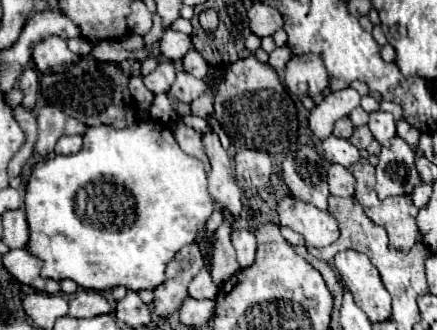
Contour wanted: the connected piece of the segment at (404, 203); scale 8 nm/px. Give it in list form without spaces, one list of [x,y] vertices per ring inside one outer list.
[[[360,159],[354,165],[350,165],[348,169],[352,171],[352,175],[356,179],[356,195],[354,197],[360,201],[360,205],[362,205],[364,213],[368,215],[368,219],[388,231],[388,239],[390,239],[390,243],[396,249],[410,251],[412,245],[418,239],[418,227],[416,227],[416,221],[414,221],[416,213],[418,213],[418,207],[412,203],[410,195],[398,195],[398,197],[388,197],[388,199],[380,201],[376,197],[376,191],[374,191],[374,183],[376,183],[376,179],[374,179],[374,167],[366,159]]]

